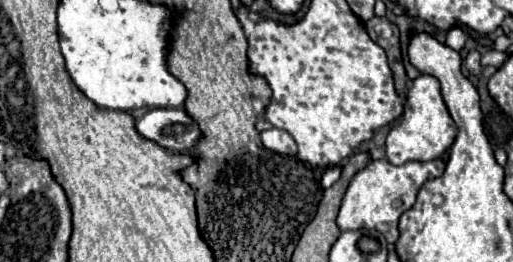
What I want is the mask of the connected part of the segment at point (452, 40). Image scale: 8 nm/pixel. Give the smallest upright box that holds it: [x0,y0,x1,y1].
[445,28,467,50]

